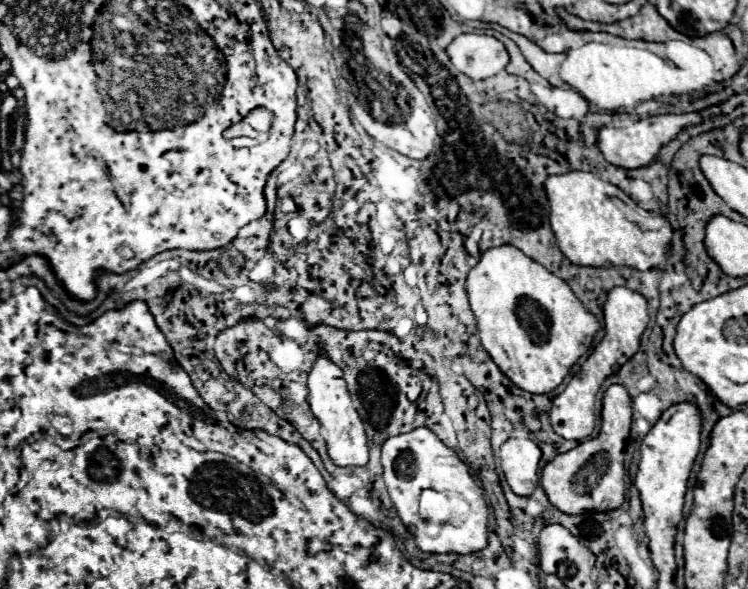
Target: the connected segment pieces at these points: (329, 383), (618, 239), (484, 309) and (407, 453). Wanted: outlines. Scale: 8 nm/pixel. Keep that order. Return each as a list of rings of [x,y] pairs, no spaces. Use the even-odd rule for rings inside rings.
[[[318,356],[314,368],[310,370],[308,376],[308,404],[314,412],[314,416],[318,418],[320,426],[326,432],[326,450],[330,460],[336,466],[364,466],[368,462],[368,442],[366,442],[366,434],[364,434],[364,424],[356,412],[356,408],[352,406],[350,394],[346,390],[346,382],[344,382],[344,372],[328,358],[328,356]]]
[[[568,172],[546,180],[546,194],[550,200],[552,230],[562,254],[568,256],[572,264],[600,268],[610,262],[612,266],[630,266],[644,272],[666,262],[672,242],[670,224],[664,224],[660,230],[640,230],[622,210],[624,204],[640,212],[638,206],[614,184],[600,180],[590,172]]]
[[[498,246],[486,250],[480,262],[468,274],[466,290],[470,296],[470,308],[478,322],[484,350],[506,378],[530,394],[552,392],[566,378],[574,362],[588,352],[592,338],[600,328],[598,320],[582,306],[582,302],[574,296],[564,280],[550,274],[544,266],[514,246]]]
[[[416,428],[408,434],[398,434],[398,436],[388,438],[382,444],[382,466],[384,466],[384,482],[386,482],[386,488],[388,488],[388,494],[394,502],[394,506],[400,514],[400,520],[412,532],[416,546],[422,552],[472,554],[472,552],[480,552],[482,548],[488,546],[488,504],[484,500],[484,492],[470,476],[466,464],[456,456],[454,450],[444,446],[434,432],[430,432],[428,428]],[[430,486],[446,486],[448,490],[444,490],[444,492],[450,492],[456,496],[456,516],[444,516],[444,522],[440,522],[440,524],[436,524],[436,518],[430,520],[430,518],[420,516],[420,490],[426,490]]]

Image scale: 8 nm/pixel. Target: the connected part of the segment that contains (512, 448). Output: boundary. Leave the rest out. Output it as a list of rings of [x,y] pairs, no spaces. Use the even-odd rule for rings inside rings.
[[[508,438],[500,448],[504,476],[518,496],[530,496],[540,482],[540,448],[528,438]]]

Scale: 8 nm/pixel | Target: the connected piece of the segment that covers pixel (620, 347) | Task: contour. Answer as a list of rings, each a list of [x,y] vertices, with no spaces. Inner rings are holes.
[[[612,288],[608,292],[608,300],[604,304],[604,324],[606,324],[606,336],[602,342],[594,348],[594,351],[582,370],[570,380],[566,390],[558,394],[552,400],[552,410],[550,410],[550,424],[554,432],[562,438],[572,438],[572,440],[584,440],[592,434],[594,430],[594,402],[596,394],[602,386],[602,382],[616,374],[620,366],[626,363],[640,348],[640,336],[648,326],[648,306],[646,298],[634,290],[628,288]]]

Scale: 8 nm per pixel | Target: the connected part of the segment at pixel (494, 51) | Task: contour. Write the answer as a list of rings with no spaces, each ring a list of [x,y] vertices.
[[[462,34],[452,40],[446,54],[456,70],[472,80],[484,80],[498,74],[510,60],[504,44],[486,34]]]

